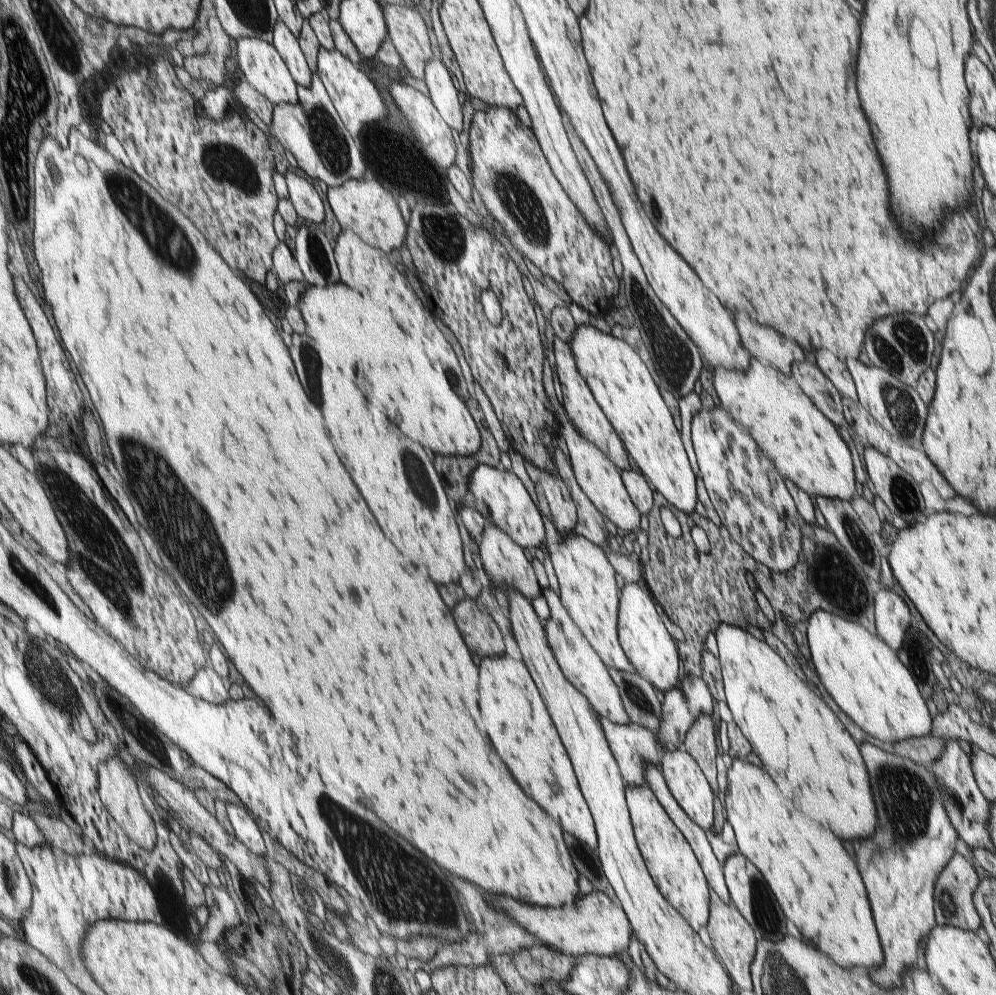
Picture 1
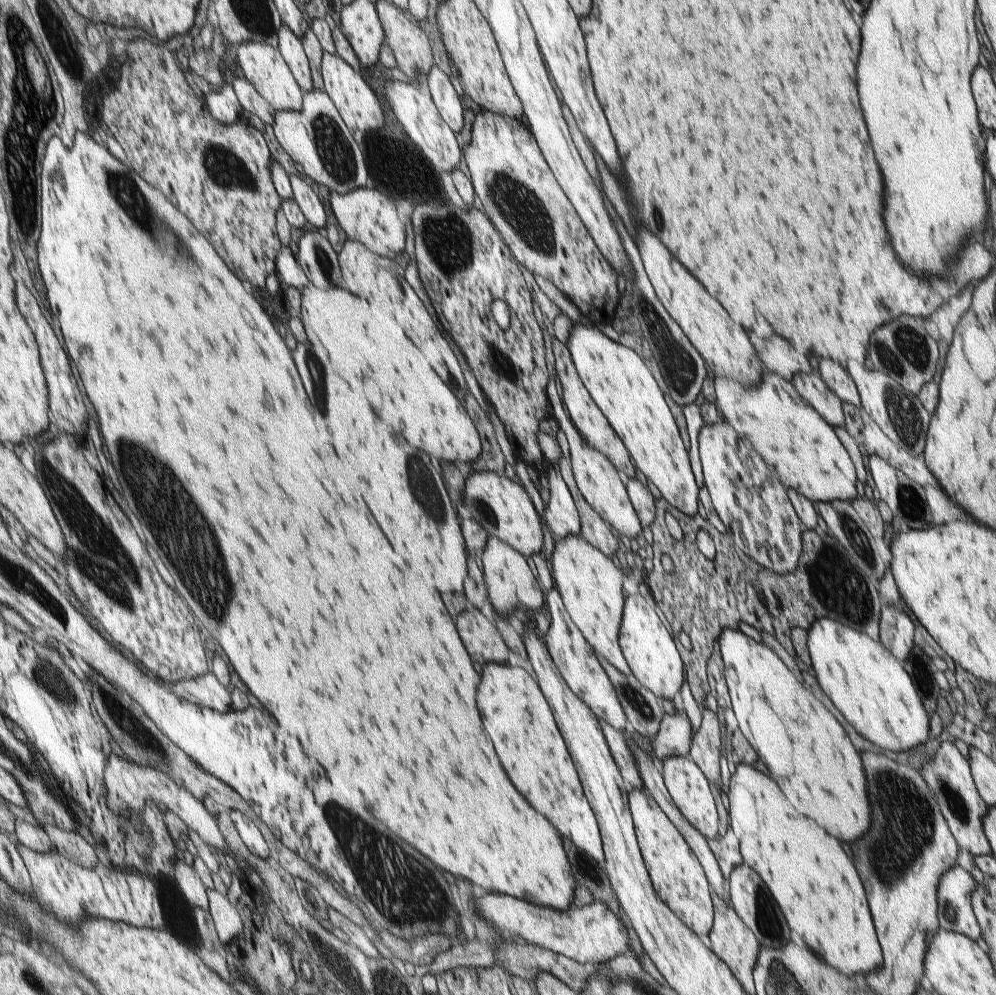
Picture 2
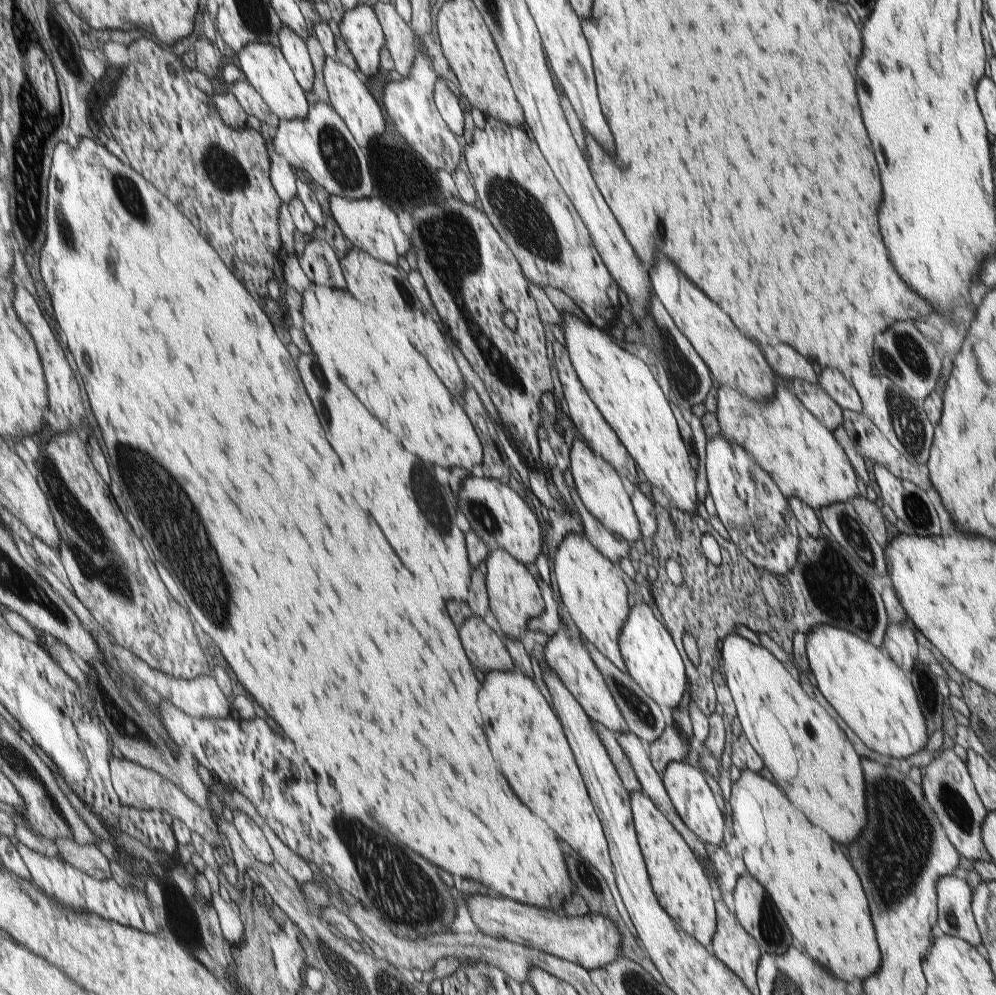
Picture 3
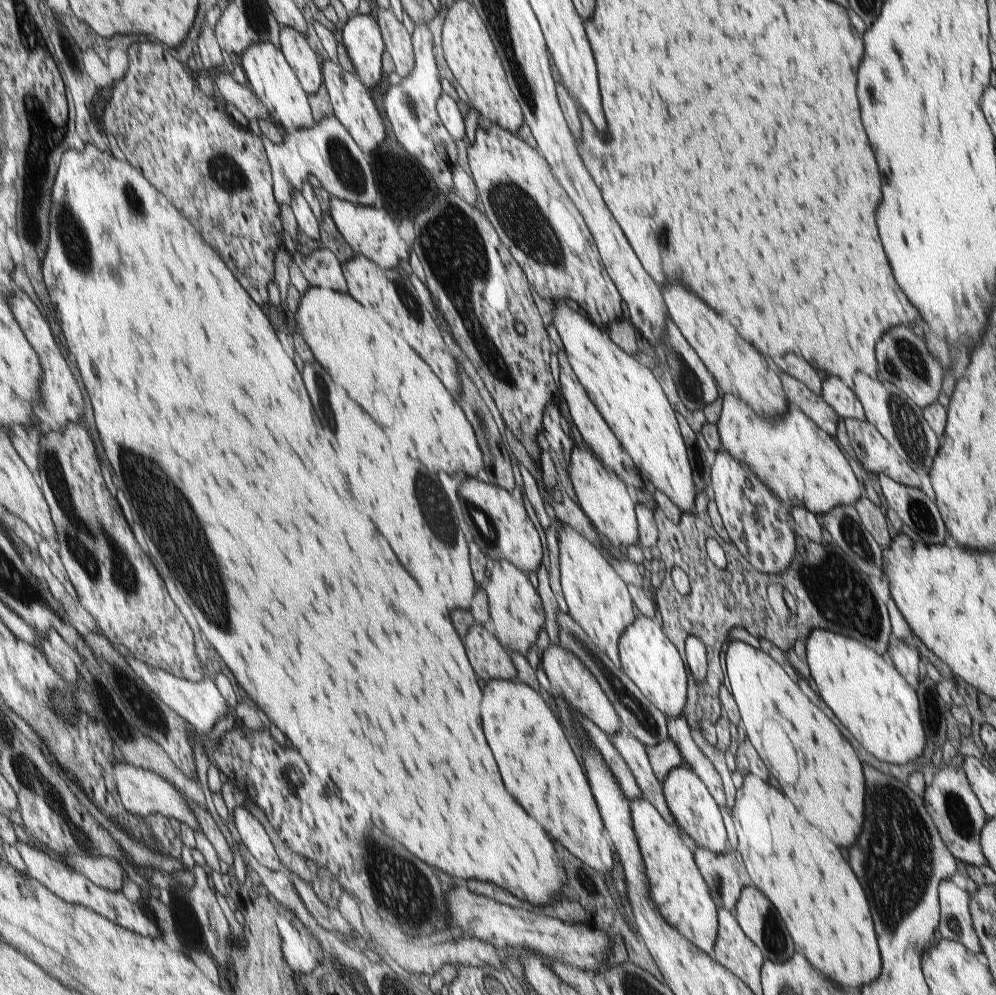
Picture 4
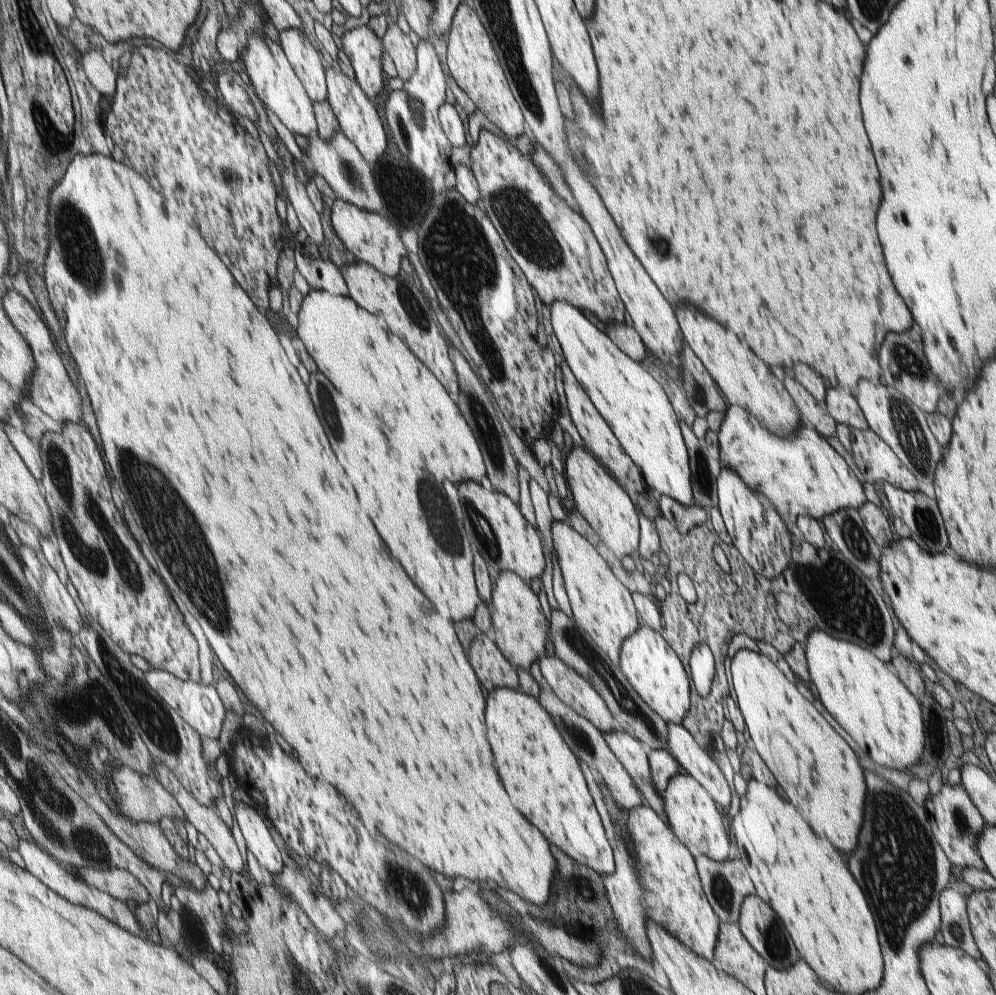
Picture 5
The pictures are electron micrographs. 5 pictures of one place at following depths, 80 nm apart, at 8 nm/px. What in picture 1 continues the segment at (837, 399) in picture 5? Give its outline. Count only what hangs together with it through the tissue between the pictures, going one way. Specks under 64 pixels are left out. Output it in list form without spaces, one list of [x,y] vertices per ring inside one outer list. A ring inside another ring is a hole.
[[[817,350],[815,360],[817,360],[816,366],[818,369],[841,394],[841,398],[845,397],[853,402],[858,402],[854,382],[843,362],[839,362],[837,357],[827,350]]]

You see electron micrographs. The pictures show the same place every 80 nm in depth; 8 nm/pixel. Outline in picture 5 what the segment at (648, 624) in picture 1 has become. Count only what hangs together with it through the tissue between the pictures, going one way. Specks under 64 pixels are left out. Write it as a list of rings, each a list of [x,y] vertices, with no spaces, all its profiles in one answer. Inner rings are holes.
[[[641,624],[631,637],[621,643],[618,665],[629,686],[659,718],[667,724],[682,724],[689,708],[689,680],[681,662],[659,633]]]

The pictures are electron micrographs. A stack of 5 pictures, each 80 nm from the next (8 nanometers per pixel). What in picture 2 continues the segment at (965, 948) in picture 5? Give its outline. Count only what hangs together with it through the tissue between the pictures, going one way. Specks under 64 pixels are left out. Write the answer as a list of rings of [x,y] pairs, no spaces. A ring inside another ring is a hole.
[[[957,868],[944,872],[937,886],[937,920],[939,928],[953,931],[975,941],[980,933],[979,920],[969,906],[969,894],[975,892],[973,878]]]

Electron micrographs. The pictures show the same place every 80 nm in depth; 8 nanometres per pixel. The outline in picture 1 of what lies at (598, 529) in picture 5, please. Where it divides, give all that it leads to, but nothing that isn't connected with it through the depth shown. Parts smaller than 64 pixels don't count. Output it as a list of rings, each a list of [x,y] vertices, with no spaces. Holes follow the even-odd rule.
[[[553,404],[553,412],[555,412],[554,417],[557,418],[560,424],[559,432],[563,436],[563,440],[565,440],[567,458],[569,458],[573,476],[583,494],[587,496],[597,512],[605,516],[616,528],[623,532],[635,532],[639,528],[639,511],[627,496],[627,491],[623,488],[621,480],[619,480],[619,472],[617,472],[615,465],[598,447],[580,435],[576,427],[566,417],[566,412],[561,410],[561,404]]]

